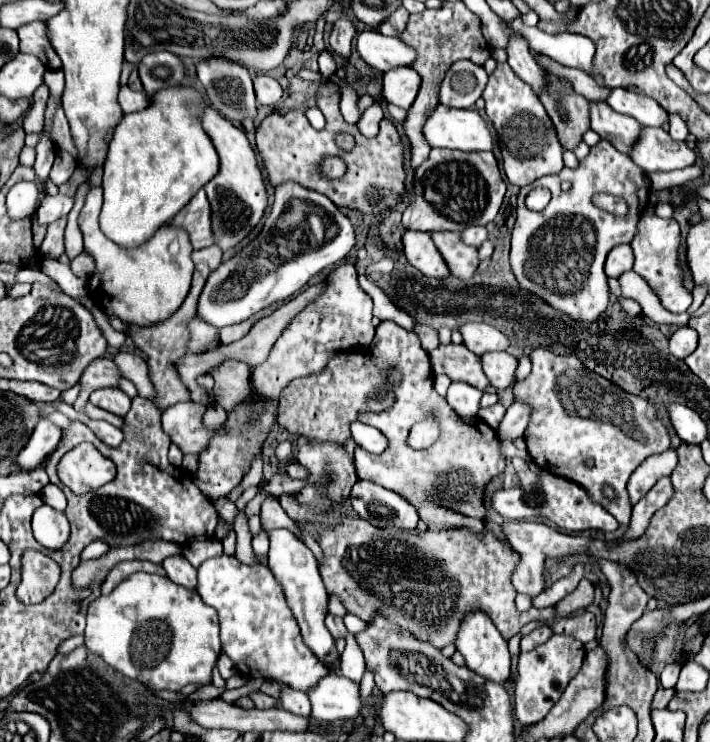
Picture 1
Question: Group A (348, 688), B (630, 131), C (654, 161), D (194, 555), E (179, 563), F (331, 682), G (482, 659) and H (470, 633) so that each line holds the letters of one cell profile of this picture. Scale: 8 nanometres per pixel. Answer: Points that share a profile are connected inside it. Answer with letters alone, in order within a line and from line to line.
A F
B
C
D
E
G H

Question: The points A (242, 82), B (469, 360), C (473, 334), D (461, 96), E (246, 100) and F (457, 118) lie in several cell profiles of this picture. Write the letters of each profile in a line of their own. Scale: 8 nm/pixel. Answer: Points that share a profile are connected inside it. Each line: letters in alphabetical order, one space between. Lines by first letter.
A E
B
C
D
F

